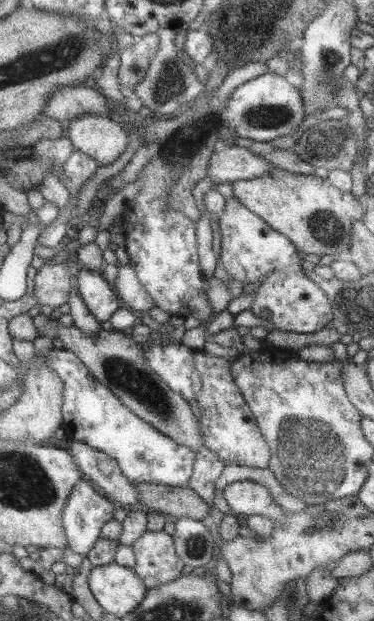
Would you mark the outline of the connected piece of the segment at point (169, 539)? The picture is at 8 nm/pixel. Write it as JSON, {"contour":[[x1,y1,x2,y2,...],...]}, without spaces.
{"contour":[[160,530,146,531,131,548,134,552,135,564,131,569,147,588,157,586,180,576,184,566,175,554,173,537]]}

